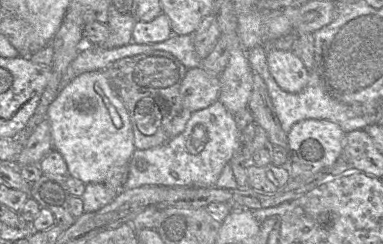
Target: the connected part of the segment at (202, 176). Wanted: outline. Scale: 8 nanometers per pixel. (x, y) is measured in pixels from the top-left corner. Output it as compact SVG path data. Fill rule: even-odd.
M217 100L207 108L192 112L184 131L168 139L161 146L148 150L136 149L129 163L128 178L123 190L144 185L214 187L224 167L237 155L241 146L241 134L234 115ZM197 125L201 125L204 129L206 142L201 151L192 155L186 150L186 141ZM138 159L146 163L143 171L136 168Z

